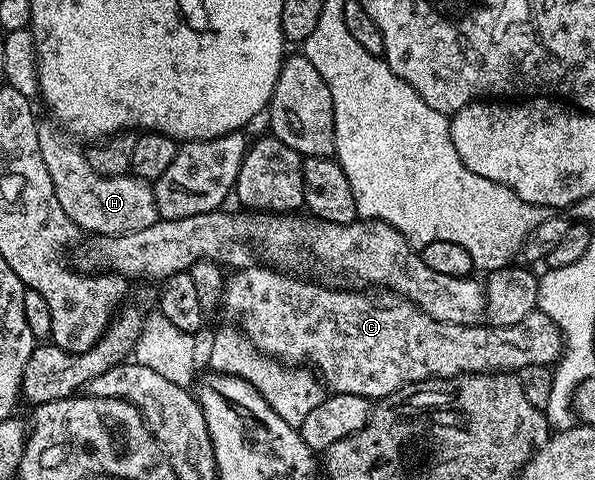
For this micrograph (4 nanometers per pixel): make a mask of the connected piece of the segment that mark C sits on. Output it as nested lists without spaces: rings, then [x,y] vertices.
[[[249,263],[235,272],[224,282],[223,312],[240,321],[239,328],[244,336],[264,356],[288,367],[300,367],[307,362],[332,393],[379,399],[411,387],[417,381],[463,377],[465,373],[519,371],[527,365],[551,366],[559,361],[564,348],[560,328],[539,311],[526,315],[522,323],[513,325],[455,325],[436,321],[412,302],[405,301],[397,293],[389,293],[384,287],[331,289],[328,285],[315,285],[312,281],[291,277],[288,274],[291,272],[264,263]]]

